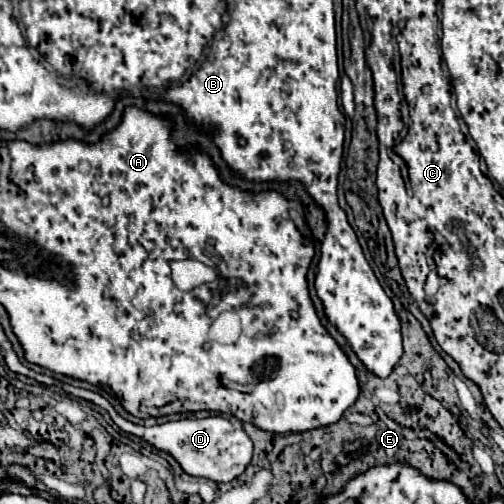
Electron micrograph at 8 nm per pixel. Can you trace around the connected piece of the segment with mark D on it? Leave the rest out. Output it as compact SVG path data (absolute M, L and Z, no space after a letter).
M68 384L68 394L74 396L74 398L88 400L88 402L104 408L110 414L110 418L114 420L114 424L118 424L120 430L130 432L130 434L146 440L148 444L156 446L158 450L168 452L170 456L176 458L178 464L182 464L184 472L190 474L190 476L200 476L200 478L208 478L208 480L214 480L214 482L230 482L236 476L240 476L252 460L252 440L246 436L246 432L242 428L234 428L228 418L222 418L222 416L182 418L182 420L176 420L176 422L166 422L166 424L146 428L146 426L132 424L130 420L124 420L112 408L112 404L106 398L102 398L100 394L92 392L92 390L84 390L84 388L76 388L76 386Z

